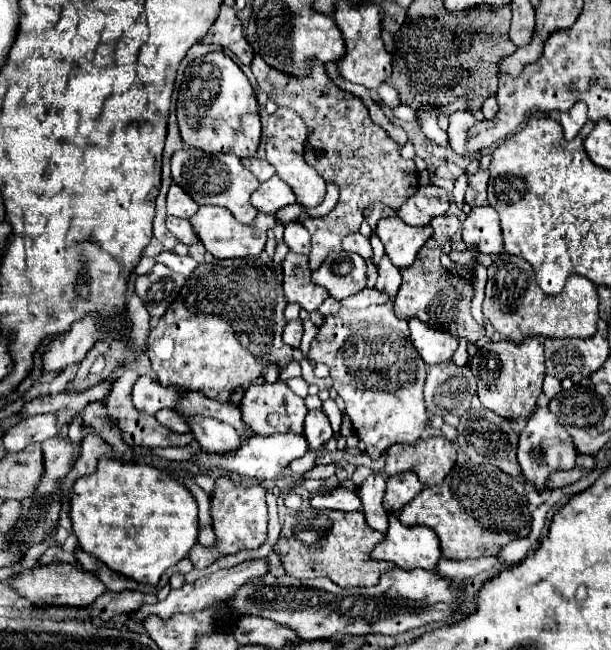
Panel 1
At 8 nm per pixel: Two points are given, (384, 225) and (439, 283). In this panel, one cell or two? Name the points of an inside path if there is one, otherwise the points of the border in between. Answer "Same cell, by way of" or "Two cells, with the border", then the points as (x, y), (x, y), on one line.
Two cells, with the border (401, 270), (412, 266), (418, 251), (433, 235), (434, 228), (430, 224)

